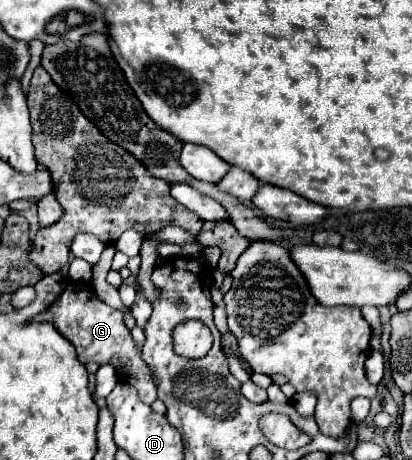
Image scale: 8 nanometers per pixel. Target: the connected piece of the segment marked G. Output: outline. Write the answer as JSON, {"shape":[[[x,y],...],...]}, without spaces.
{"shape":[[[68,285],[60,293],[60,297],[54,301],[54,307],[36,315],[32,321],[34,323],[52,323],[76,347],[76,355],[78,355],[80,363],[86,363],[86,361],[96,361],[98,365],[112,363],[114,369],[118,371],[118,379],[134,385],[138,389],[138,395],[142,401],[146,401],[150,405],[158,399],[152,373],[150,373],[146,361],[140,357],[140,347],[134,343],[128,327],[124,325],[124,313],[102,303],[90,287],[76,291],[72,285]]]}

